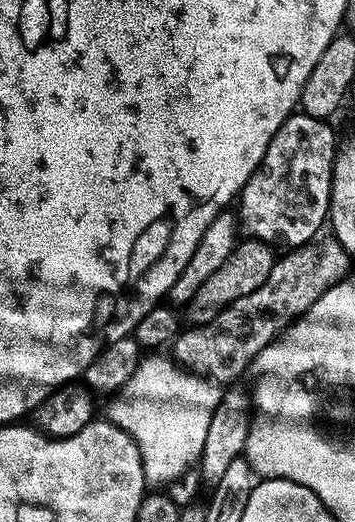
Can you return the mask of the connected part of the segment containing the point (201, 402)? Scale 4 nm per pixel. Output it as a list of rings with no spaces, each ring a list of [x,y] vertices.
[[[147,354],[129,382],[110,397],[106,419],[133,438],[143,456],[143,478],[148,485],[168,486],[194,469],[205,446],[209,418],[217,410],[221,388],[182,366],[170,355]]]

